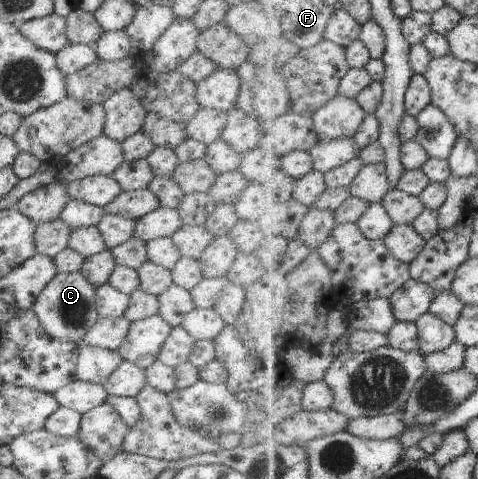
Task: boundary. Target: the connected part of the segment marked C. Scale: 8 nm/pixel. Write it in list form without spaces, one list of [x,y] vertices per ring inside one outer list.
[[[80,271],[74,274],[56,273],[39,292],[31,309],[52,338],[81,344],[84,334],[99,318],[96,310],[96,287],[92,286]]]

